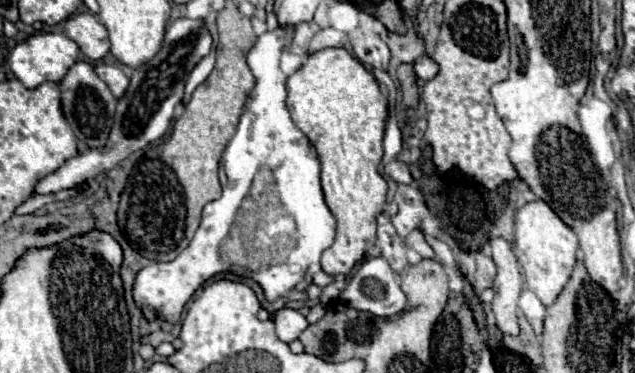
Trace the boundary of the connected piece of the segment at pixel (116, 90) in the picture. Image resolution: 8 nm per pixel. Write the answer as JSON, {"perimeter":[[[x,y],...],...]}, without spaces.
{"perimeter":[[[98,64],[98,66],[96,66],[96,74],[108,84],[110,92],[112,92],[116,98],[120,98],[120,96],[126,92],[130,80],[128,80],[128,76],[120,70],[120,66],[116,66],[116,64]]]}

